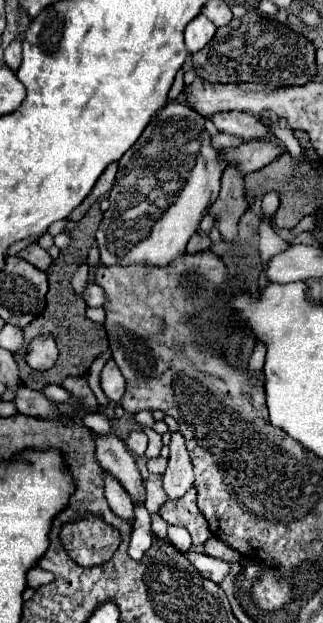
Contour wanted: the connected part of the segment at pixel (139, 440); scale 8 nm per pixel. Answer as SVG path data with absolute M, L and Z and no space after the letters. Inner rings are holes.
M130 432L128 440L126 440L126 446L128 446L128 448L134 452L134 454L142 456L142 454L146 452L148 438L146 438L146 434L144 434L144 432Z

